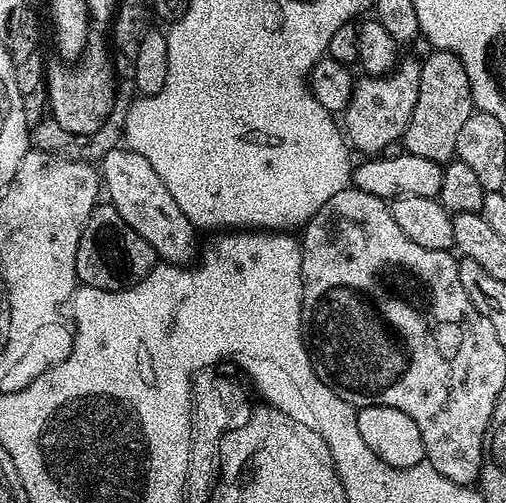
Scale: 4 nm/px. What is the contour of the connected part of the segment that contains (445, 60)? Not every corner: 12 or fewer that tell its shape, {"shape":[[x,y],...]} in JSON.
{"shape":[[455,53],[420,60],[404,150],[446,164],[473,115]]}

